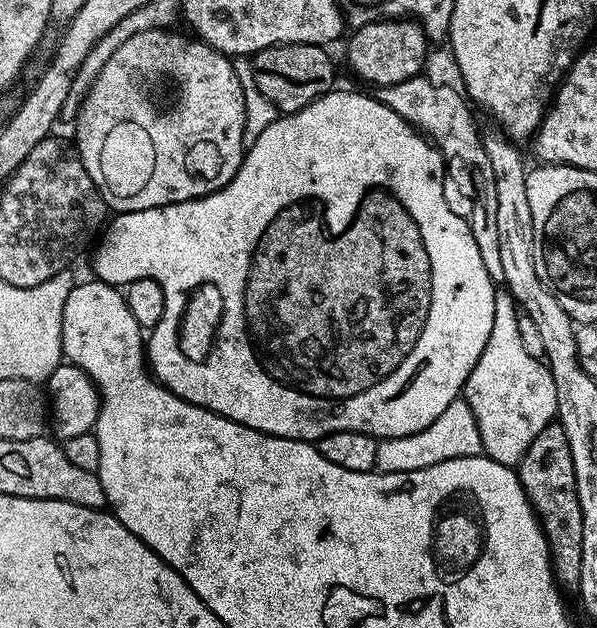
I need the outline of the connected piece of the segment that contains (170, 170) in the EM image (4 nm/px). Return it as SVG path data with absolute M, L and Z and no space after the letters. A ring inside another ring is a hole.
M152 28L152 29L151 29L151 30L143 30L143 34L135 34L135 38L127 38L127 42L123 42L123 46L119 46L119 50L115 50L115 54L111 54L111 58L107 58L107 66L103 66L103 70L99 70L99 74L98 74L98 75L97 75L97 77L96 77L96 78L95 78L95 82L94 82L94 83L93 83L93 84L90 84L90 85L89 85L89 87L88 87L88 89L87 89L87 91L86 91L86 94L85 94L85 100L84 100L84 101L82 101L82 103L81 103L81 108L80 108L80 112L78 112L78 113L77 113L77 116L76 116L76 119L75 119L75 125L77 125L77 140L76 140L76 139L75 139L75 147L76 147L76 149L77 149L77 152L78 152L78 154L80 154L80 156L81 156L81 161L82 161L82 162L83 162L83 166L84 166L84 167L85 167L85 169L86 169L86 170L87 170L87 174L91 174L91 182L95 182L95 186L96 186L96 187L97 187L97 188L98 188L98 189L99 189L99 191L100 191L100 192L101 192L101 196L102 196L102 197L103 197L103 199L105 199L105 202L106 202L106 205L108 205L108 207L109 207L109 208L110 208L110 209L112 209L112 211L113 211L113 212L114 212L114 213L118 213L118 212L134 212L134 211L135 211L135 210L151 210L151 209L152 209L152 208L162 208L162 207L163 207L163 206L167 206L167 205L168 205L168 204L178 204L178 203L179 203L179 202L187 202L187 201L188 201L188 200L198 200L198 199L199 199L199 198L203 198L203 197L204 197L204 196L206 196L206 195L207 195L207 194L211 194L211 193L212 193L212 192L214 192L214 191L215 191L215 190L219 190L219 189L220 189L220 188L222 188L222 187L223 187L223 186L227 186L227 182L231 182L231 178L232 178L232 177L233 177L233 176L234 176L234 175L235 175L235 174L236 174L236 172L237 172L237 171L238 171L238 170L239 170L239 166L240 166L240 165L241 165L241 161L242 161L242 159L243 159L243 157L244 157L244 155L245 155L245 153L246 153L246 151L247 151L247 145L246 145L246 144L245 144L245 143L244 143L244 142L243 142L243 126L244 126L244 125L245 125L245 103L244 103L244 102L243 102L243 86L242 86L242 85L241 85L241 83L240 83L240 82L239 82L239 78L238 78L238 77L237 77L237 75L236 75L236 74L235 74L235 70L234 70L234 69L233 69L233 60L232 60L232 59L230 59L230 57L227 57L227 56L224 56L224 54L222 54L222 52L216 52L216 50L215 50L215 49L214 49L214 48L213 48L213 47L212 47L212 46L211 46L211 45L209 45L209 44L204 44L204 43L203 43L203 41L202 41L202 40L199 40L199 39L196 39L196 38L194 38L194 37L193 37L193 36L192 36L192 35L189 35L189 34L184 34L184 35L185 35L185 36L180 36L180 34L179 34L179 33L177 33L177 32L173 32L173 31L177 31L177 30L170 30L170 29L169 29L169 28Z

